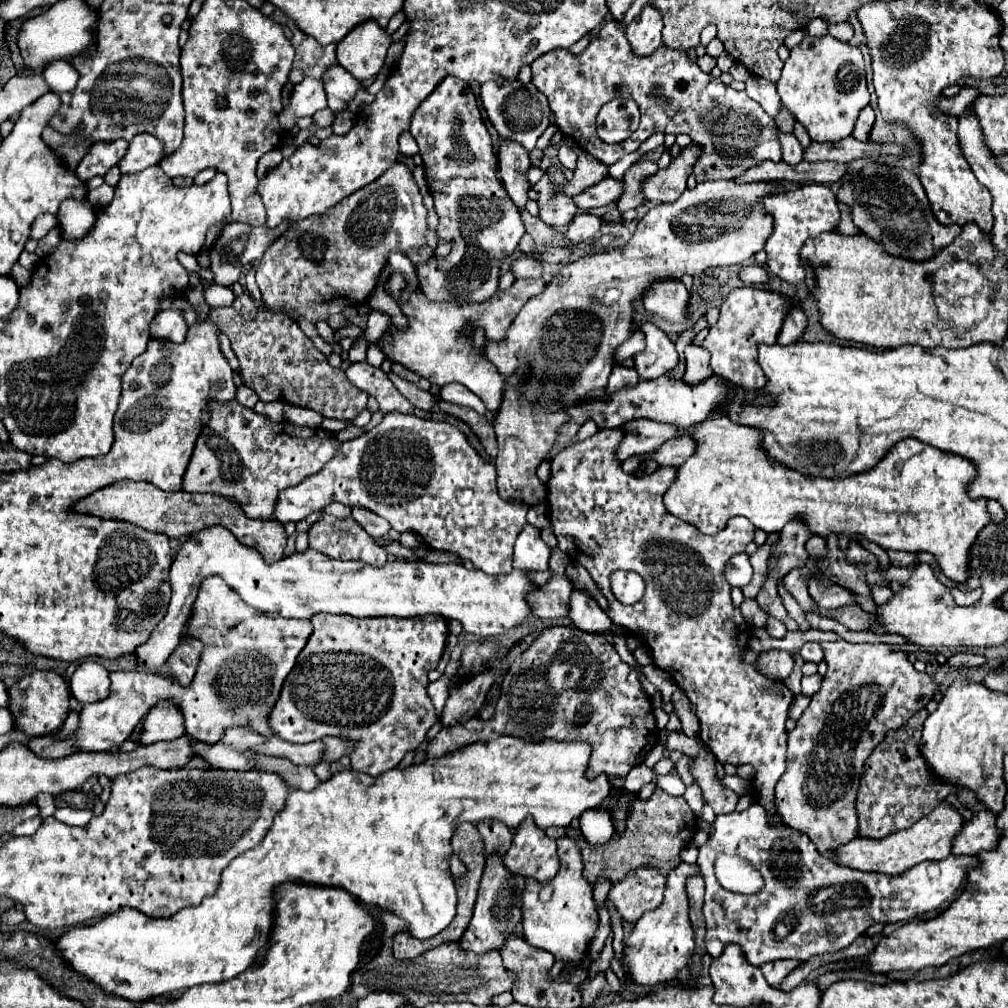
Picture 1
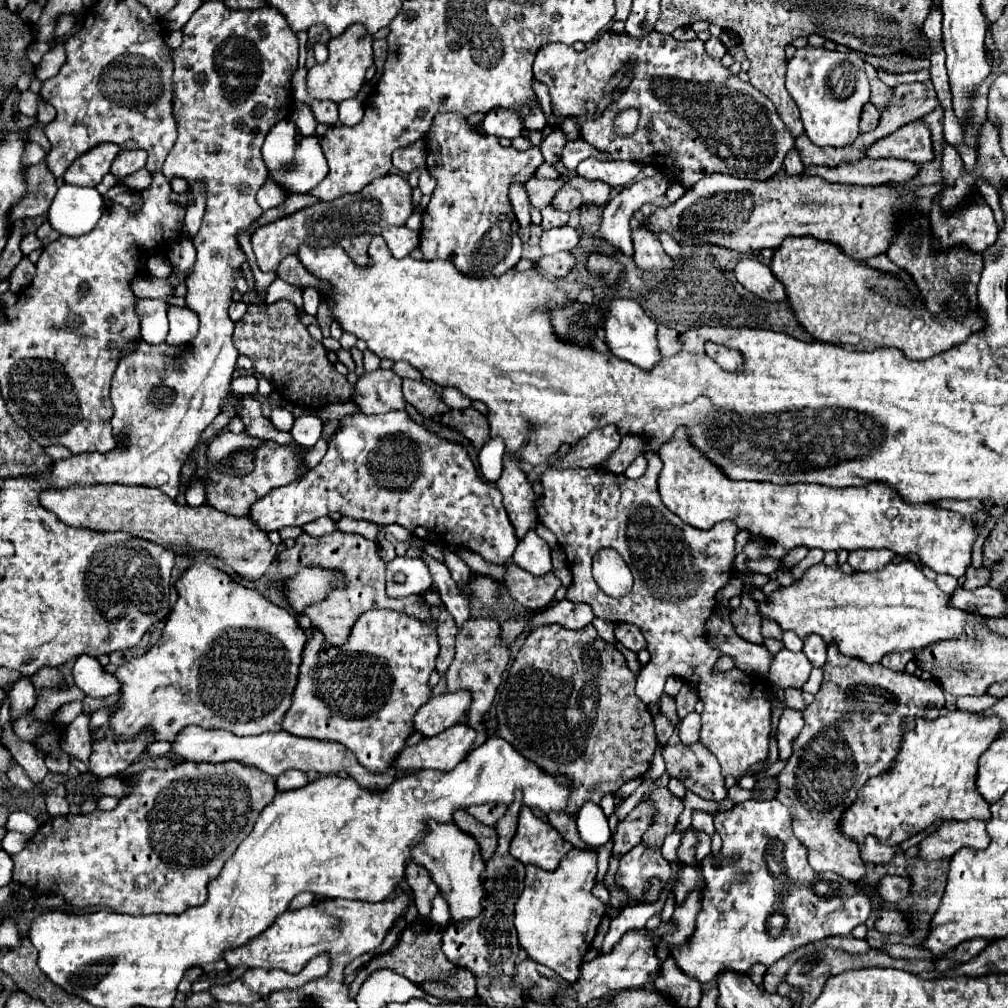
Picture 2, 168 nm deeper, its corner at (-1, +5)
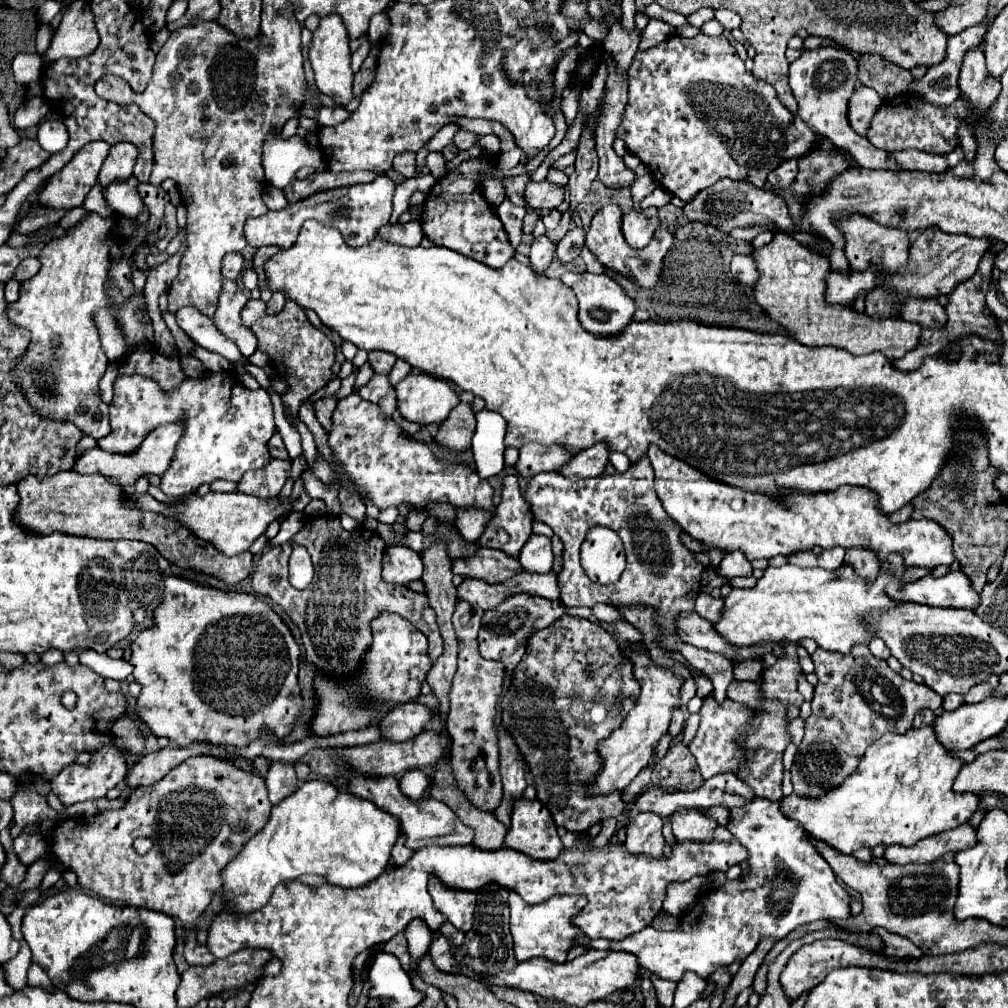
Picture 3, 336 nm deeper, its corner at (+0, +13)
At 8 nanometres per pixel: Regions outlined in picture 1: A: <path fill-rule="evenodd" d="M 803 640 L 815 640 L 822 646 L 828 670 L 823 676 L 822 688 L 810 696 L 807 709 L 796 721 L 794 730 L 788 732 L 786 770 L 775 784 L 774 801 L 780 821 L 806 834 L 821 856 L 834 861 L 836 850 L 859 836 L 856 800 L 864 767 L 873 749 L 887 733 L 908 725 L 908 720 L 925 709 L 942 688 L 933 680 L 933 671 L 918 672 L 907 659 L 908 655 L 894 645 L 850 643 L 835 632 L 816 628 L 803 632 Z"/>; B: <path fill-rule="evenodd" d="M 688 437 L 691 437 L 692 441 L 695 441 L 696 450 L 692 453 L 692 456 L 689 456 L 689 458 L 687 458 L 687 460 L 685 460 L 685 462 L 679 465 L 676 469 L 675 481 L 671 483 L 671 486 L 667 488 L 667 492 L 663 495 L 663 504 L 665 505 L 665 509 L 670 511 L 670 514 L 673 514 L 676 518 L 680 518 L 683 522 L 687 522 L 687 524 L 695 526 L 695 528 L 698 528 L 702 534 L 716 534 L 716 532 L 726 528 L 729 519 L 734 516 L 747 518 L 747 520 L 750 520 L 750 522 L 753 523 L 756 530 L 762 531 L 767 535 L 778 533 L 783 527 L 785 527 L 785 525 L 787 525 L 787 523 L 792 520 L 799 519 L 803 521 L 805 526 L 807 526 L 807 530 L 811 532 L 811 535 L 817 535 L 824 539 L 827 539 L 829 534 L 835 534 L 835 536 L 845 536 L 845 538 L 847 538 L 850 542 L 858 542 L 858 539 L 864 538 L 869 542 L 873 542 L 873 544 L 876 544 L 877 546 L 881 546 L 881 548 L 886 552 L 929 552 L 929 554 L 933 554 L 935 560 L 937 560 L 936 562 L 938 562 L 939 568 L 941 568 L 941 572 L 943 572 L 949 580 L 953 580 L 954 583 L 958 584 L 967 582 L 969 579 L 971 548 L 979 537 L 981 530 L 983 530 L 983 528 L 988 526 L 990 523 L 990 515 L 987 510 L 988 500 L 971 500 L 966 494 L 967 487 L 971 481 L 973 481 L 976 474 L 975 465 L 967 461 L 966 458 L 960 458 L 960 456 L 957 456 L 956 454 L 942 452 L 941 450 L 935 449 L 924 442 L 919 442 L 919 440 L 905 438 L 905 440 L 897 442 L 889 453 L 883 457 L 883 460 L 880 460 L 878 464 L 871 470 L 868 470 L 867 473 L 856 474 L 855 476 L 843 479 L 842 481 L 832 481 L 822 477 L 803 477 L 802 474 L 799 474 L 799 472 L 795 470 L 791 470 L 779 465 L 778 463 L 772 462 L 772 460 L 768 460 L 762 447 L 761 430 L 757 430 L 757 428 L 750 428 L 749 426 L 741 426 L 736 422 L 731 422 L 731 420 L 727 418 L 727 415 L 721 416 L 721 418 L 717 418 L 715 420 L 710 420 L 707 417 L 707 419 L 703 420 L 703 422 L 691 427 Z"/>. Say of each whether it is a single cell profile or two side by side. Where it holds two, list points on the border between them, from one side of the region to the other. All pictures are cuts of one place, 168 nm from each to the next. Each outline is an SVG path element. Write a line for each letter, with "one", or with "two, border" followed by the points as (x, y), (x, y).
A: one
B: one

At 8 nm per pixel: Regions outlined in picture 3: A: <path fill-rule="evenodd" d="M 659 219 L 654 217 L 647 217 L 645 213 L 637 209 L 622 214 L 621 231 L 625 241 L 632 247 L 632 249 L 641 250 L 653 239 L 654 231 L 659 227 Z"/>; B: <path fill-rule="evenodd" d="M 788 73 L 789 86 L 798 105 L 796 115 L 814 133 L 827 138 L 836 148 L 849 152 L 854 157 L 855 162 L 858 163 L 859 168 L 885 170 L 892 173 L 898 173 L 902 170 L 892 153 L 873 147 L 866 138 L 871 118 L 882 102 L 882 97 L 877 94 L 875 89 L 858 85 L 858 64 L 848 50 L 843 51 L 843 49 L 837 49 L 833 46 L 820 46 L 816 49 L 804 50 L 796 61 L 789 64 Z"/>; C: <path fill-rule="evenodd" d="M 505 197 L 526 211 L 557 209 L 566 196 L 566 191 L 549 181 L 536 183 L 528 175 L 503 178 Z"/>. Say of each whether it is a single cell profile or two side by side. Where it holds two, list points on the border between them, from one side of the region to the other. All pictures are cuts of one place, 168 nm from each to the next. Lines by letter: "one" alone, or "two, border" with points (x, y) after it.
A: one
B: two, border (857, 84), (847, 101), (846, 119), (848, 124), (858, 134), (865, 137)
C: two, border (531, 181), (525, 186), (522, 193), (522, 198), (530, 209)

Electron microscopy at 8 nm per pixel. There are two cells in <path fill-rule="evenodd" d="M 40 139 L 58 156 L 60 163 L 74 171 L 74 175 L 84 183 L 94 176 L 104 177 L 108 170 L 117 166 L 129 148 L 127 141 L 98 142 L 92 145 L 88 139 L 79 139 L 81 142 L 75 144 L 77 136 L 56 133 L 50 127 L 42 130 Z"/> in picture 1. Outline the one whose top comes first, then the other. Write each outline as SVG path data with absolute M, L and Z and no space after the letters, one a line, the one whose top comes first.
M50 127L42 130L40 139L43 139L44 145L58 156L60 163L71 171L75 171L79 161L87 154L87 149L90 147L88 139L79 139L81 142L75 144L75 141L78 140L77 136L56 133Z
M127 141L90 144L87 154L84 155L77 168L75 168L74 175L84 183L94 176L104 177L108 170L117 166L117 163L125 156L128 148L129 142Z

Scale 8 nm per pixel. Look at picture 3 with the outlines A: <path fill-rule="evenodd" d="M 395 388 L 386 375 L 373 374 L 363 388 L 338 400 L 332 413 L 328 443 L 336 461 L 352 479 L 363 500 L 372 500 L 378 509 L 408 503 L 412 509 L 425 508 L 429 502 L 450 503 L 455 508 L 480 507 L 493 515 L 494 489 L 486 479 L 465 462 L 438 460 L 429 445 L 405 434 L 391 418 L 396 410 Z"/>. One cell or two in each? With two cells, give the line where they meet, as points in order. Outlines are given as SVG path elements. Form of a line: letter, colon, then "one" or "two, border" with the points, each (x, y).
A: two, border (355, 392), (373, 403), (382, 414), (390, 418)

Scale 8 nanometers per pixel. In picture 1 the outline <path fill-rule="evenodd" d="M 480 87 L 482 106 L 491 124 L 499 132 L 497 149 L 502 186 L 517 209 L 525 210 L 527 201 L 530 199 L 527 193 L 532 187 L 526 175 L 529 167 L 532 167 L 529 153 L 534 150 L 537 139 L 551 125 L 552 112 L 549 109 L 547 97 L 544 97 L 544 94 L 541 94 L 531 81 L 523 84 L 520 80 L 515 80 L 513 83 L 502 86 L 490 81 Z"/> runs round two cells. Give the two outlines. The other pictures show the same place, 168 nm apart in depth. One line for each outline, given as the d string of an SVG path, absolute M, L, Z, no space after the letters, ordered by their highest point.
M515 80L513 83L502 86L490 81L480 87L482 106L491 124L499 132L498 144L502 141L517 142L527 150L527 153L534 150L537 139L551 125L552 112L549 109L547 97L544 97L544 94L541 94L531 81L523 84L520 80Z
M510 141L500 142L497 149L502 186L517 209L525 210L527 201L530 199L527 193L532 187L526 175L529 167L532 167L529 153L517 142Z

